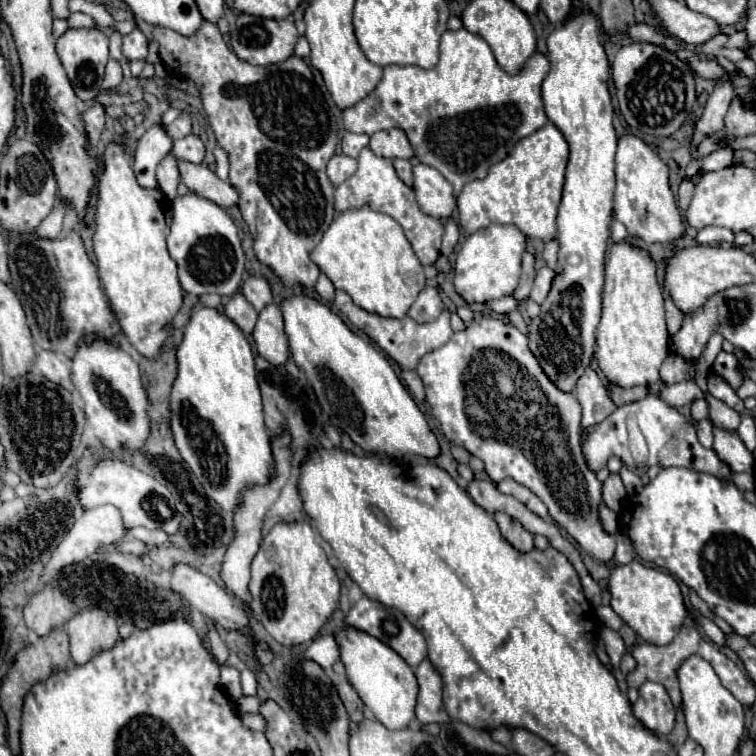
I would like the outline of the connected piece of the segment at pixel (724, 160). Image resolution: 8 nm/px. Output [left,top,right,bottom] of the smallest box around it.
[686,148,732,176]

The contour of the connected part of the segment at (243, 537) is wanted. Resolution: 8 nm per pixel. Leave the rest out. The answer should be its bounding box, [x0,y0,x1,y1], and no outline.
[222,440,292,602]

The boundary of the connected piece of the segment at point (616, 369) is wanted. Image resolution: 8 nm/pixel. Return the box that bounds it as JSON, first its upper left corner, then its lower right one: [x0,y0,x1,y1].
[596,242,668,388]

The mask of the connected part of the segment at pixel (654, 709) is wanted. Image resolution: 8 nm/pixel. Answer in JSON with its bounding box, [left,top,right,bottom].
[634,682,676,736]

